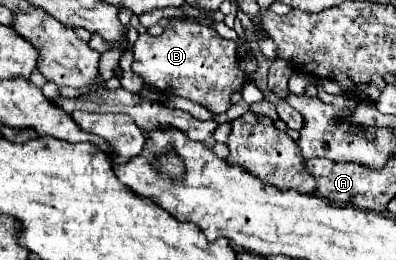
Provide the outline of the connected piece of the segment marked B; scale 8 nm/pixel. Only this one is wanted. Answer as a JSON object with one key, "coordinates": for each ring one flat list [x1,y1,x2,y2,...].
{"coordinates":[[173,19,159,37,141,33,135,41,133,53,135,61,131,71,147,85,155,85,163,93,199,103,215,115,229,109,229,97,241,91,243,83,247,81,247,73,239,69,235,41,227,41,211,27,203,27,199,23]]}

